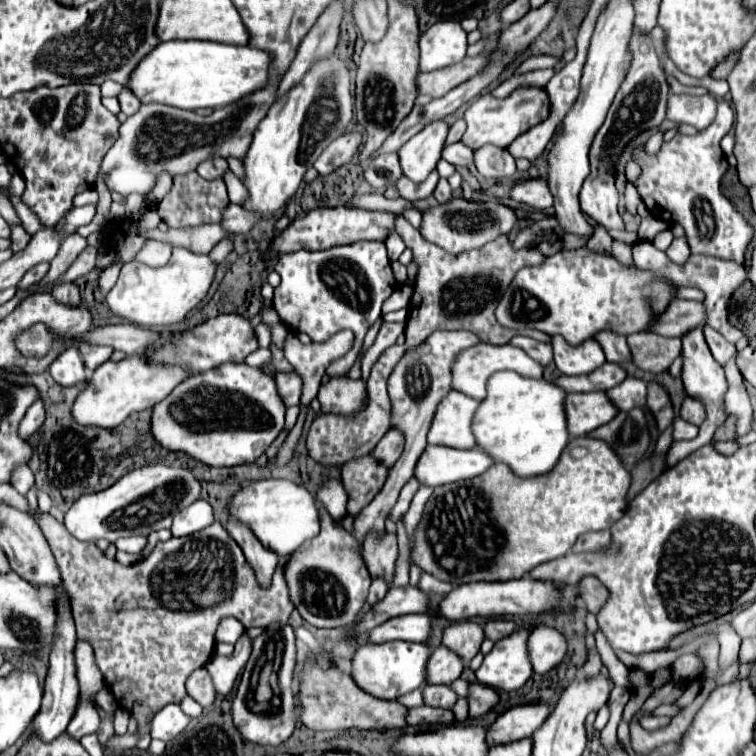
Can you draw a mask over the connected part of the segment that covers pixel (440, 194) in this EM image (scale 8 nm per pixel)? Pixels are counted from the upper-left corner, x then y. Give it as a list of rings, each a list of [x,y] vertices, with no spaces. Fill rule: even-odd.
[[[440,179],[438,181],[438,185],[434,189],[434,197],[436,197],[438,203],[446,203],[452,197],[452,189],[450,189],[450,185],[448,185],[446,179]]]

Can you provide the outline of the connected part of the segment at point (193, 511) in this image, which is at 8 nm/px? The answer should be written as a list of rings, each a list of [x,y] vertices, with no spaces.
[[[198,499],[192,505],[188,505],[186,509],[182,509],[182,513],[178,513],[178,517],[174,517],[170,531],[174,537],[184,537],[184,535],[196,533],[198,529],[204,529],[210,523],[214,523],[212,507],[210,507],[210,503]]]

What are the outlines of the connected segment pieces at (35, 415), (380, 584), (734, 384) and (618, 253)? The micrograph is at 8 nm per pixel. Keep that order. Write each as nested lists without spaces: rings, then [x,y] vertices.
[[[38,399],[28,411],[26,411],[26,417],[22,419],[22,425],[20,425],[20,435],[22,437],[30,437],[36,429],[40,429],[44,423],[44,403],[42,399]]]
[[[372,579],[372,585],[370,585],[370,593],[368,593],[368,603],[374,605],[376,601],[380,601],[388,591],[388,583],[384,579]]]
[[[734,357],[726,363],[724,373],[726,373],[726,381],[728,381],[724,411],[729,416],[736,416],[736,431],[738,431],[738,435],[744,435],[750,431],[750,417],[753,415],[753,410],[746,387],[744,387],[744,379],[742,379],[738,367],[734,365]]]
[[[614,241],[612,257],[618,259],[622,265],[632,265],[632,249],[630,249],[630,245],[626,245],[622,241]]]

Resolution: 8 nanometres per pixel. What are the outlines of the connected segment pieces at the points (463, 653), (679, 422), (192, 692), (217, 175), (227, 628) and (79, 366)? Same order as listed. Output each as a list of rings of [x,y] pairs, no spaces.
[[[458,621],[446,627],[442,645],[454,651],[464,663],[472,661],[472,657],[480,651],[480,643],[484,641],[482,627],[474,621]]]
[[[676,417],[674,423],[672,423],[672,439],[678,441],[678,439],[694,439],[698,435],[698,427],[696,425],[690,425],[688,421]]]
[[[202,667],[190,675],[190,679],[186,681],[186,691],[202,707],[210,707],[216,701],[216,689],[212,685],[212,677],[206,671],[206,667]]]
[[[210,159],[210,161],[204,161],[202,165],[198,165],[198,175],[202,175],[204,179],[222,179],[224,173],[228,171],[228,163],[224,159]]]
[[[226,617],[224,621],[220,621],[218,625],[218,631],[216,631],[216,639],[218,641],[224,641],[224,643],[236,643],[238,637],[242,635],[244,631],[244,625],[234,619],[234,617]]]
[[[66,349],[62,355],[58,355],[50,367],[48,367],[50,375],[54,377],[54,381],[62,387],[74,387],[82,381],[86,381],[86,365],[78,353],[78,349]]]

